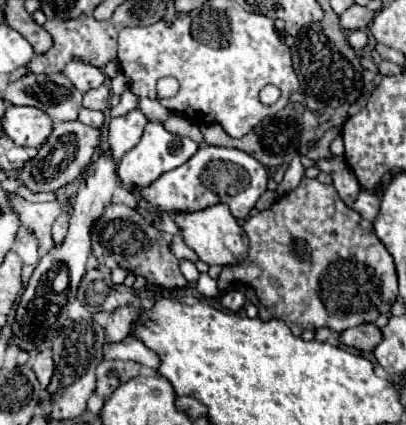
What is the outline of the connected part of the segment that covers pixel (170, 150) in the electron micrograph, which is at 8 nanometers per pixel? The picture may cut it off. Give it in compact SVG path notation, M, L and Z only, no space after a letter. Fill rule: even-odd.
M148 123L144 129L144 135L140 139L140 143L130 149L118 163L116 175L120 179L120 185L124 189L132 189L132 187L148 187L152 181L156 181L162 173L172 171L176 167L180 167L182 163L186 163L194 153L198 151L198 143L194 143L192 139L186 137L178 137L168 133L160 123Z

